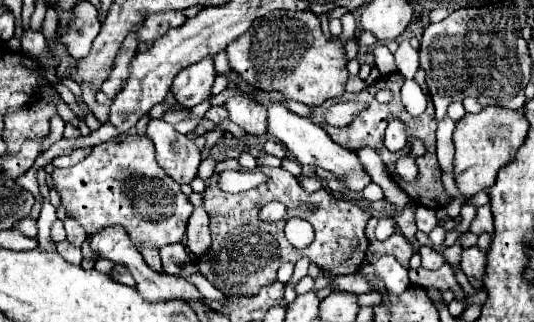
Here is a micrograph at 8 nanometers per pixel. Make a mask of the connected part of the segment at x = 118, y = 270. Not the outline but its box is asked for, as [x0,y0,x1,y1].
[107,263,137,287]

